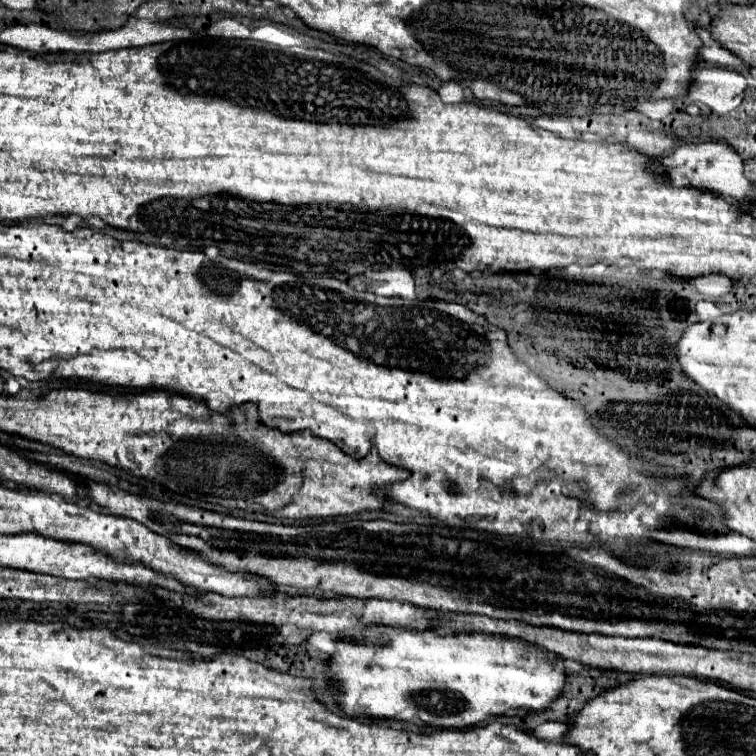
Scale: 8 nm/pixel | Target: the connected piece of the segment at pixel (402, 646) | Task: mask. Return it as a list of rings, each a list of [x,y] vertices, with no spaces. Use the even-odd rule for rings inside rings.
[[[366,627],[362,631],[360,637],[360,645],[348,645],[344,641],[336,641],[336,655],[332,655],[330,659],[330,673],[332,679],[340,683],[340,691],[342,697],[338,699],[340,707],[344,709],[344,713],[348,717],[360,717],[360,715],[368,715],[368,717],[382,717],[382,719],[398,719],[398,721],[410,721],[416,723],[418,727],[422,727],[422,723],[432,725],[432,727],[440,727],[440,729],[464,729],[476,723],[486,721],[486,717],[516,717],[516,715],[532,715],[532,713],[542,713],[544,709],[550,707],[550,703],[554,703],[558,697],[562,697],[564,687],[566,687],[566,667],[564,667],[564,659],[560,655],[552,655],[546,649],[542,649],[540,645],[516,639],[516,637],[506,637],[506,635],[494,635],[494,633],[436,633],[434,629],[426,629],[426,631],[416,631],[416,629],[396,629],[396,627]]]

